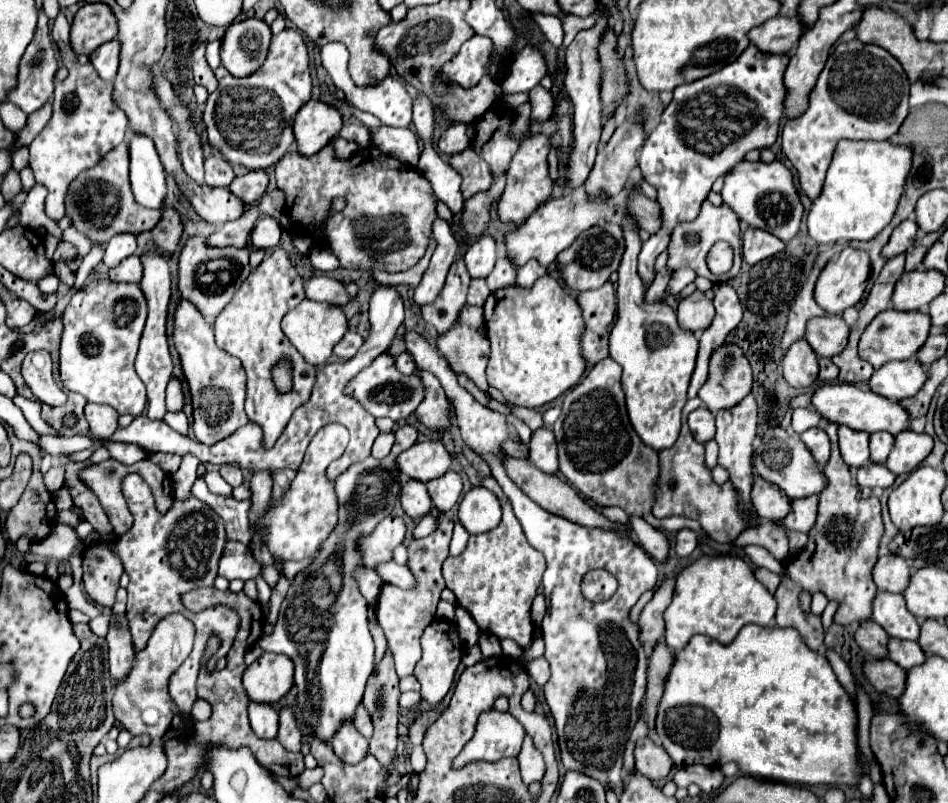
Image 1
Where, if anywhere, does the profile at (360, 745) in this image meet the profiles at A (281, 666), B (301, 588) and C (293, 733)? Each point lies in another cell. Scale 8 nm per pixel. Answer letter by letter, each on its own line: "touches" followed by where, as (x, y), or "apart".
A: apart
B: touches (340, 729)
C: apart

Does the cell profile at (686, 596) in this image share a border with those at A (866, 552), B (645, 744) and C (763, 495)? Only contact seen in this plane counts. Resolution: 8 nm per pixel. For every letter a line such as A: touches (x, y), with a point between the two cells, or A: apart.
A: touches (776, 608)
B: apart
C: apart

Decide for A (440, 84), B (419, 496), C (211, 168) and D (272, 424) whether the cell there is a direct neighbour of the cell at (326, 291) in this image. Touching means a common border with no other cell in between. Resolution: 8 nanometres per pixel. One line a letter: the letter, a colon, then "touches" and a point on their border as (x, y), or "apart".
A: apart
B: apart
C: apart
D: touches (304, 288)

